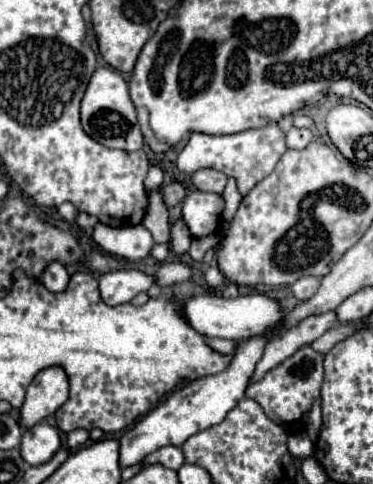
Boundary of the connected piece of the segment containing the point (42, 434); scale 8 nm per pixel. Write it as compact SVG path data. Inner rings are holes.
M40 422L24 432L20 442L20 456L30 466L40 466L48 462L60 448L60 436L54 426Z

